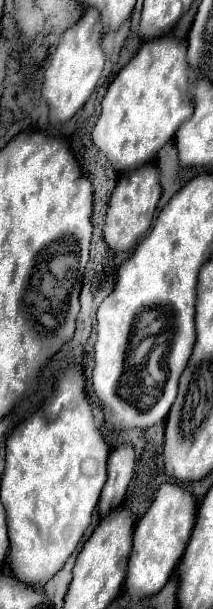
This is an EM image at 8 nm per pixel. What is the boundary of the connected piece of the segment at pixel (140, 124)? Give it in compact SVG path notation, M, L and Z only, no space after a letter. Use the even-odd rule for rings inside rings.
M172 35L150 39L110 83L92 131L92 141L116 171L132 171L154 159L174 137L180 123L192 115L192 109L194 101L188 91L186 43Z

